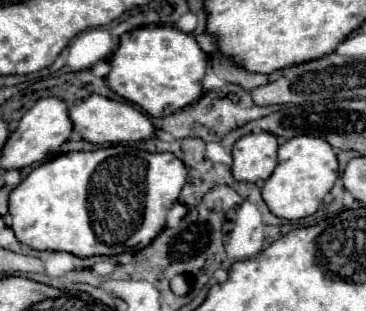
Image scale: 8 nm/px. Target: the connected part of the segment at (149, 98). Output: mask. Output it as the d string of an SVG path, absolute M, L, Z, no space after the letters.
M139 27L135 33L121 37L117 51L109 57L111 71L105 77L113 93L129 103L139 105L149 117L171 115L195 103L201 93L201 79L207 67L207 55L191 33L181 33L175 27Z

